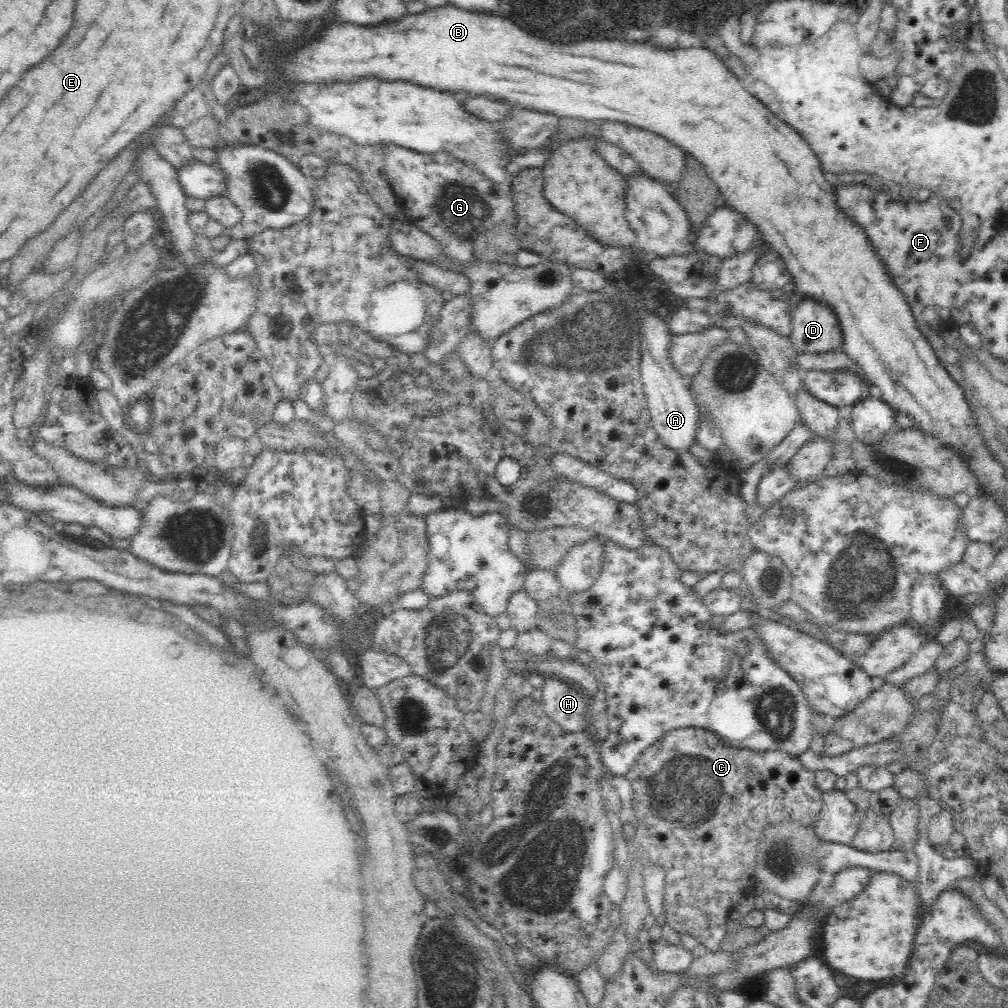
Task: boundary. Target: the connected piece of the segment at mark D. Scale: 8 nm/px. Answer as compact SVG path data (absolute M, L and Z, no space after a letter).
M797 297L791 321L790 340L798 355L806 360L814 353L841 350L843 347L843 333L832 309L824 303L817 303L812 297Z

